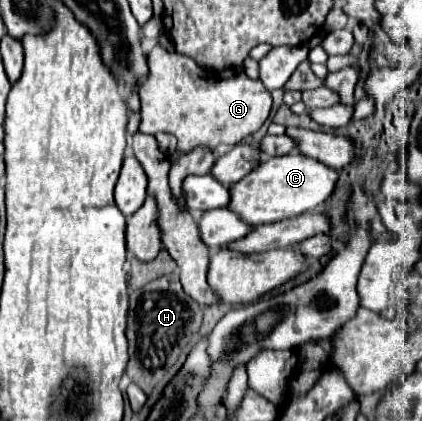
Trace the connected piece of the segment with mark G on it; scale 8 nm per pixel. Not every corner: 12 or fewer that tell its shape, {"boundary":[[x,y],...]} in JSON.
{"boundary":[[160,44],[140,86],[142,134],[172,162],[254,134],[272,96],[242,68],[204,70]]}

